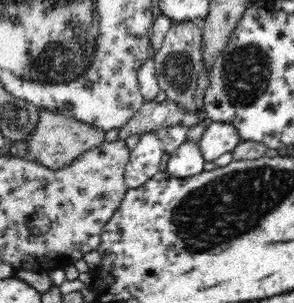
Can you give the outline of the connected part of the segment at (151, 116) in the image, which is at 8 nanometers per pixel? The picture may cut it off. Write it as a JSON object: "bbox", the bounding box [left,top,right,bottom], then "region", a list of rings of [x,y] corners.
{"bbox":[118,101,198,140],"region":[[[149,101],[135,112],[126,125],[120,127],[118,139],[127,140],[133,134],[155,133],[159,129],[175,125],[195,126],[198,122],[196,113],[182,109],[174,102]]]}

